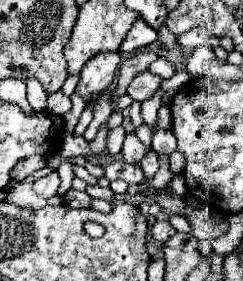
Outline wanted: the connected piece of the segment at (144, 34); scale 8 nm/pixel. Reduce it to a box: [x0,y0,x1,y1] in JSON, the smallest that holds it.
[120,19,158,53]

